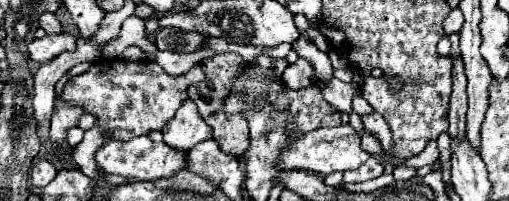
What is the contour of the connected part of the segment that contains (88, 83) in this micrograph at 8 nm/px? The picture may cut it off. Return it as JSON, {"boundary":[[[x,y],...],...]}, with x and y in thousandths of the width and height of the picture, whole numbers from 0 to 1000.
{"boundary":[[[250,308],[246,338],[230,348],[214,318],[214,358],[206,368],[183,368],[179,348],[143,378],[120,458],[124,498],[151,507],[167,537],[167,557],[191,577],[191,617],[167,657],[167,687],[147,726],[143,746],[143,796],[155,826],[155,846],[175,876],[175,886],[198,886],[202,856],[187,826],[183,766],[191,736],[198,736],[210,697],[198,687],[198,657],[218,647],[226,697],[257,697],[265,677],[289,667],[293,647],[316,647],[352,547],[356,507],[367,488],[367,428],[395,408],[399,348],[395,338],[375,338],[367,368],[344,388],[332,378],[312,318],[301,308]]]}

